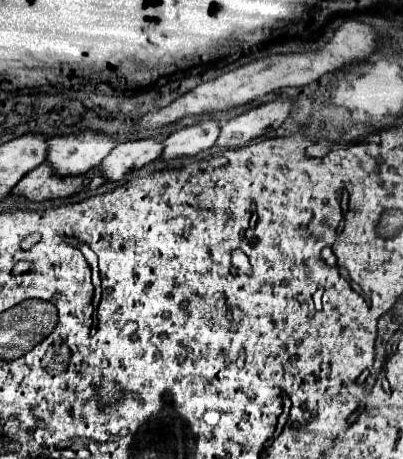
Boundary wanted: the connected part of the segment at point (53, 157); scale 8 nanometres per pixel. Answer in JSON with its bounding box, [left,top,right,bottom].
[45,131,117,177]

